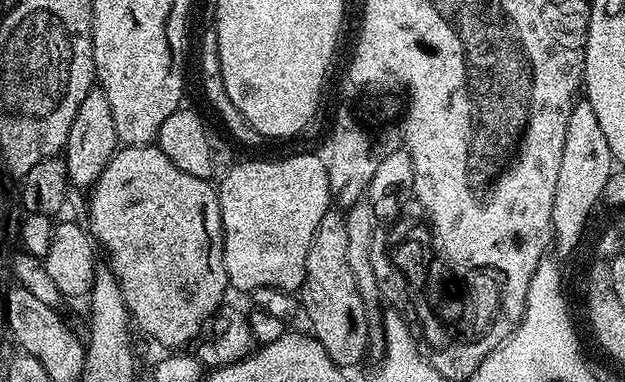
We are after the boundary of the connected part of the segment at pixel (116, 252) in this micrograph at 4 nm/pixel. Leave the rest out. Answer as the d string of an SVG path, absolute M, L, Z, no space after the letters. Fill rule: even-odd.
M134 144L121 147L112 155L89 196L92 197L88 200L86 227L103 255L104 252L108 255L106 263L122 286L122 298L135 327L137 324L150 339L168 348L164 350L191 345L225 303L224 291L230 288L224 265L224 231L220 225L217 189L208 180L178 170L159 146Z

